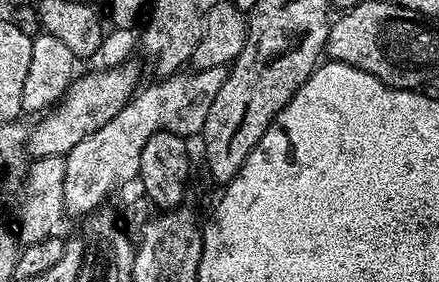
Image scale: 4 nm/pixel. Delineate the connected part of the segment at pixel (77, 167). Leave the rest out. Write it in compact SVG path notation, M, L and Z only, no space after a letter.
M208 67L179 71L163 76L163 81L150 85L146 90L135 92L130 101L104 127L90 133L72 151L66 154L64 167L64 207L67 218L85 218L103 204L106 195L114 185L125 181L134 181L140 171L140 151L144 143L157 133L177 133L187 139L201 134L204 119L208 119L208 110L220 87L224 87L227 67Z

